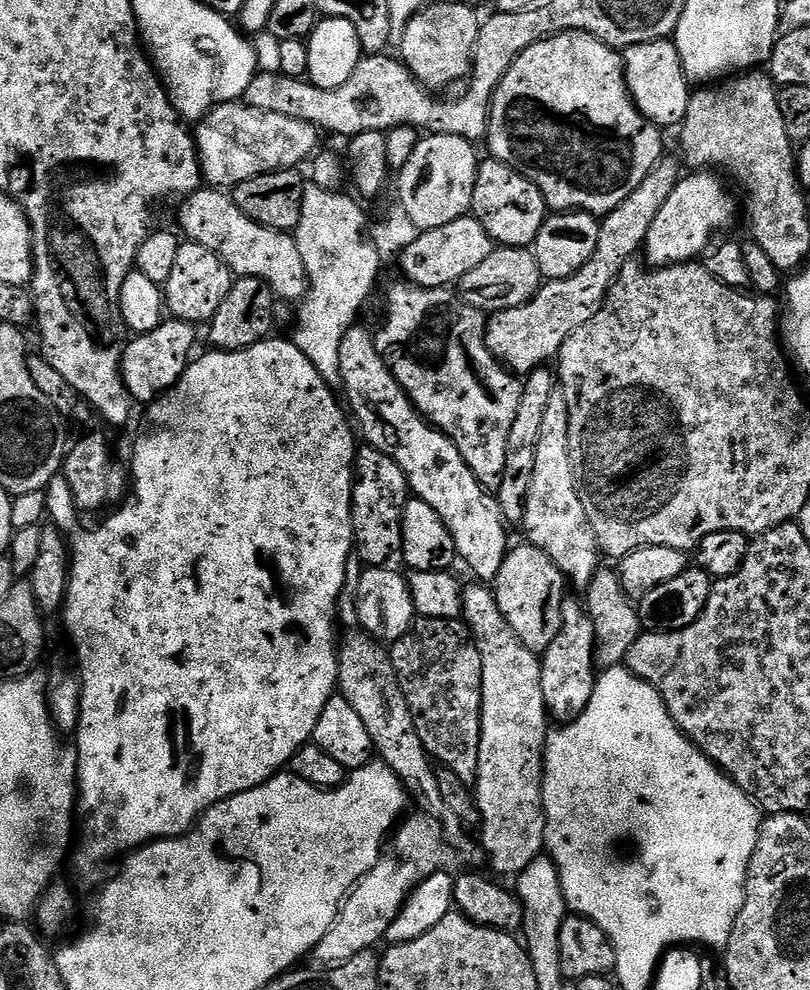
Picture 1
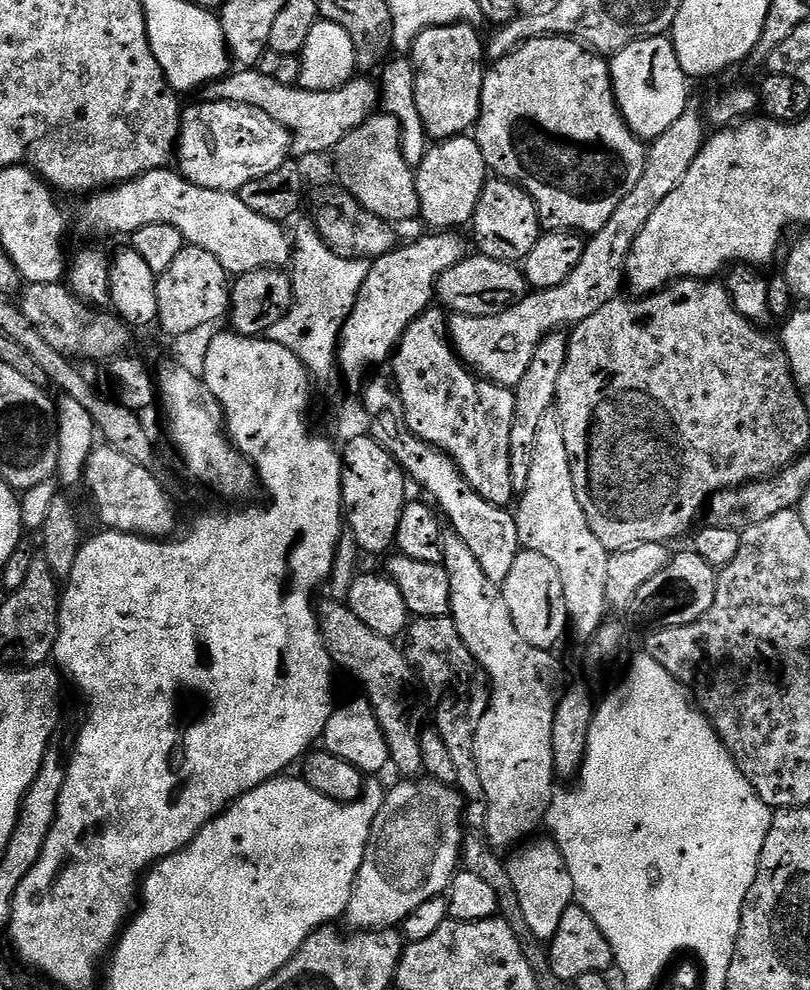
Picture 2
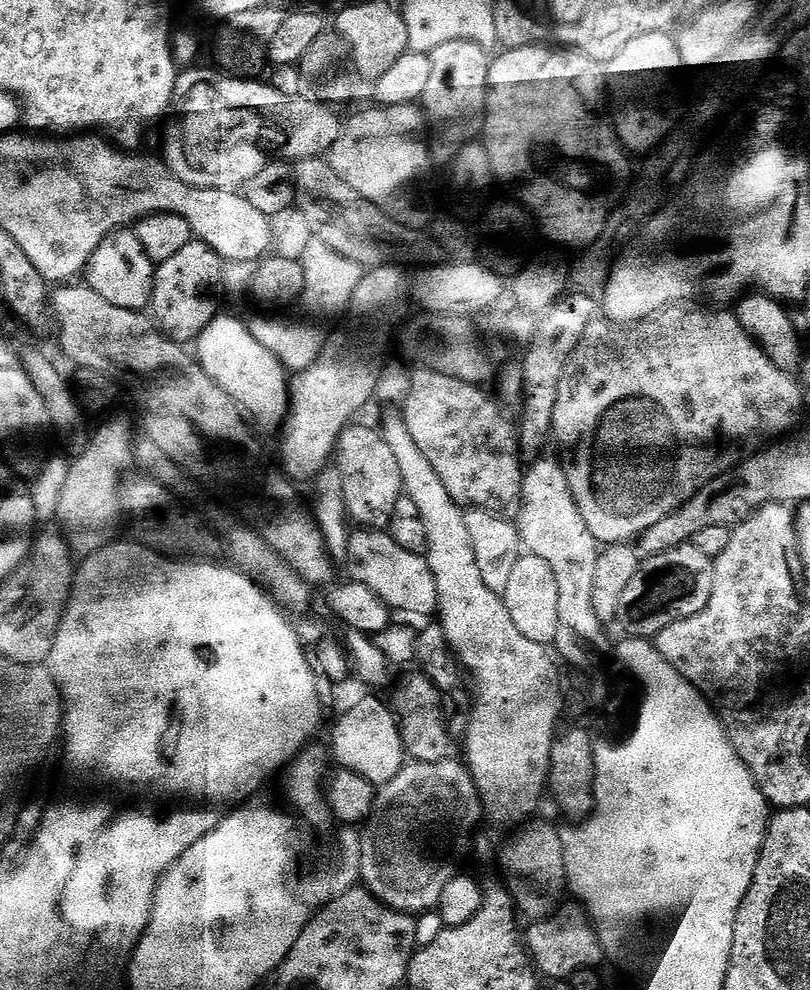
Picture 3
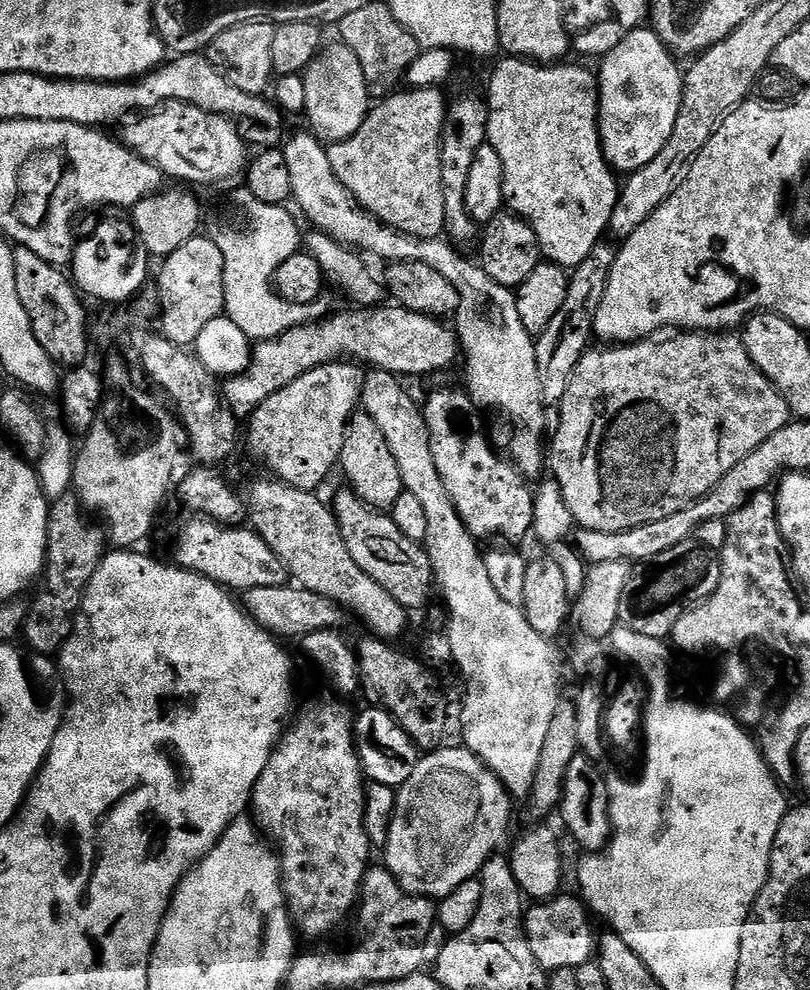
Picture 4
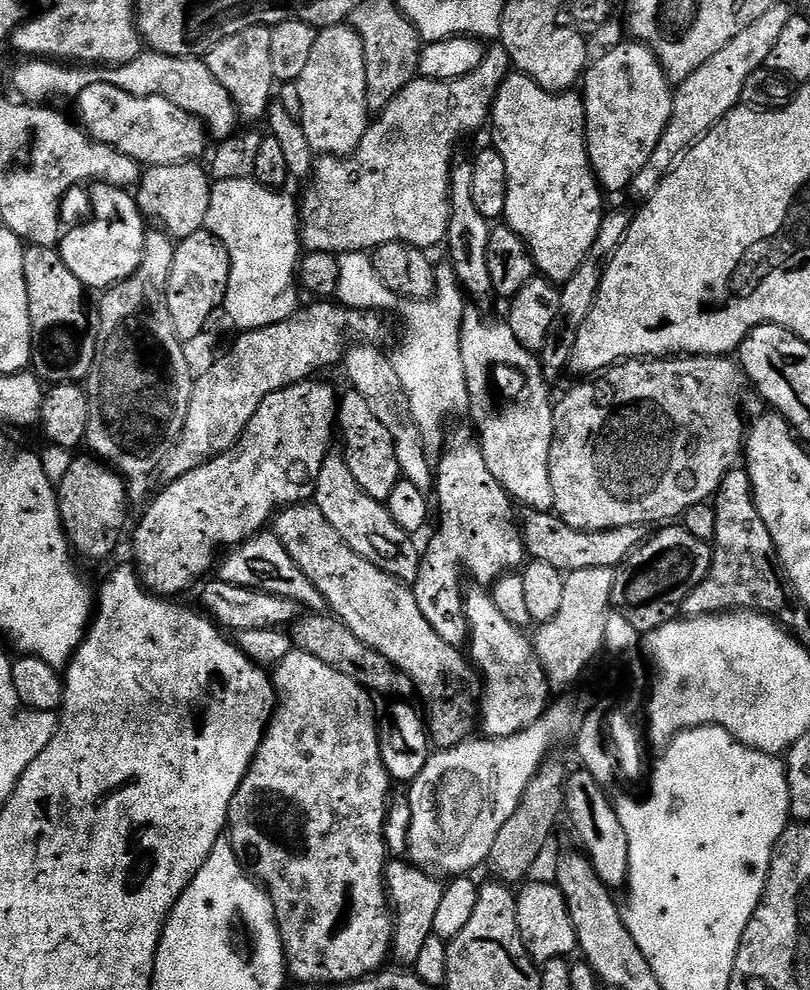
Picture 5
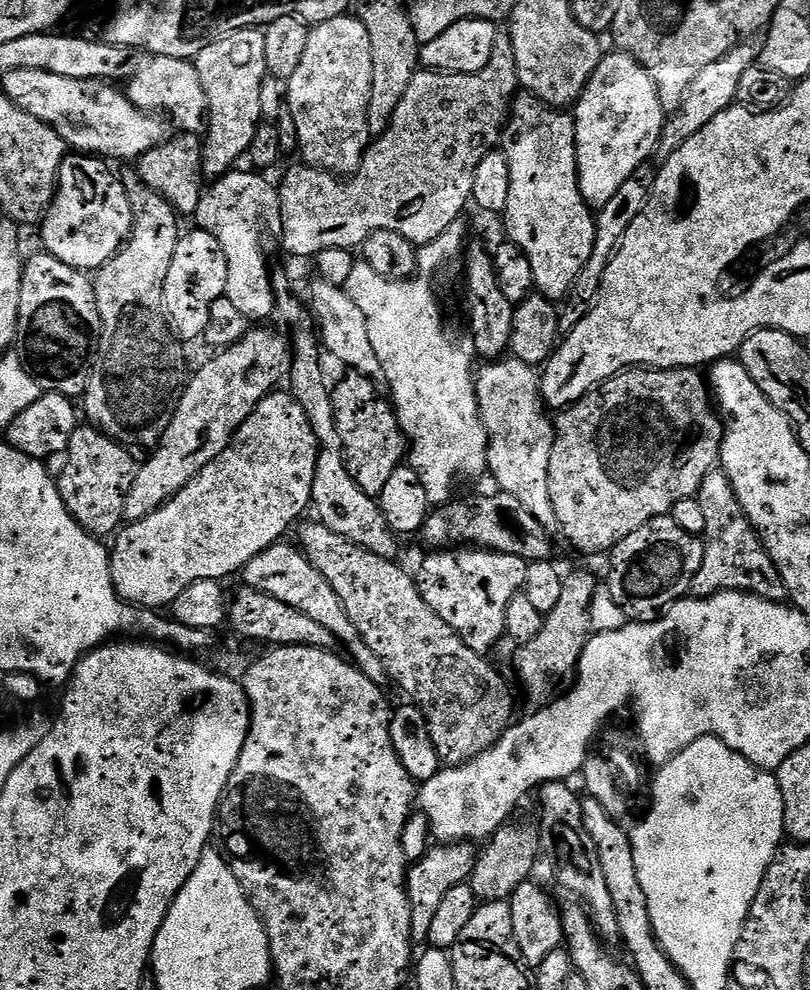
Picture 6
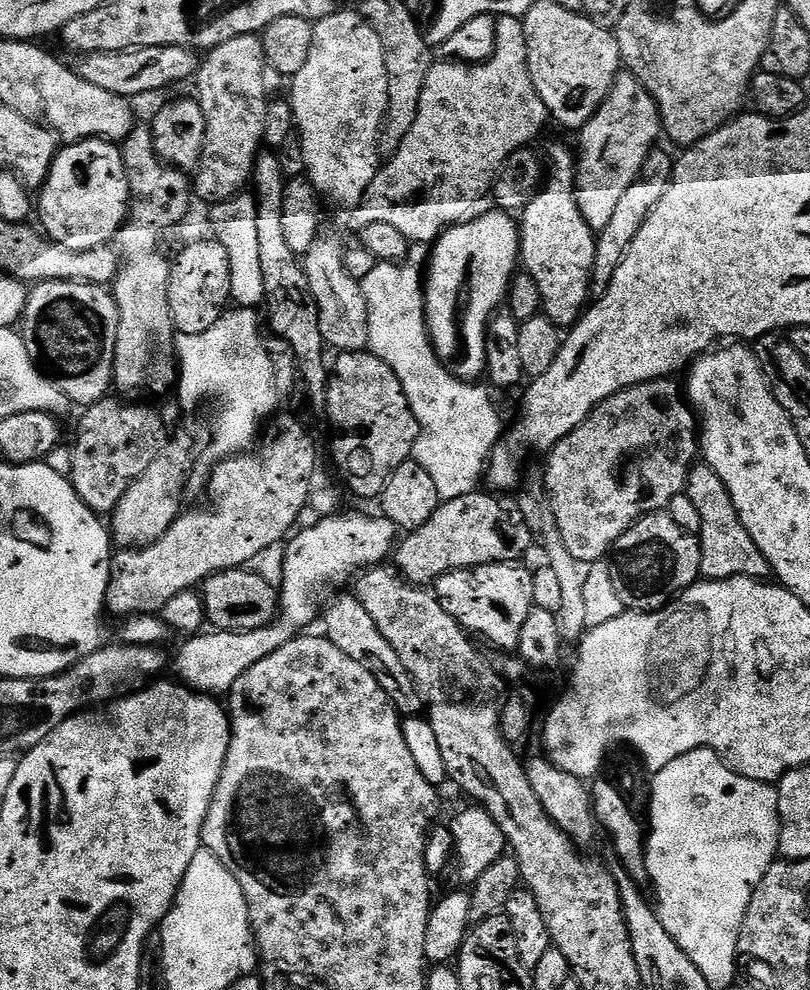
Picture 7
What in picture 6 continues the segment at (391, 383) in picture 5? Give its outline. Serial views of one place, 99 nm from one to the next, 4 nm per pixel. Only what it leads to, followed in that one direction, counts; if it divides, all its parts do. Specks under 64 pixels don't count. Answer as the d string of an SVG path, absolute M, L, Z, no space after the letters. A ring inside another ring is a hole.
M319 278L313 280L310 311L318 321L318 335L323 351L327 355L329 352L338 363L345 364L345 369L360 372L363 376L379 377L380 363L370 342L370 326L366 324L366 314L358 310L358 302L350 299L341 285L331 284Z

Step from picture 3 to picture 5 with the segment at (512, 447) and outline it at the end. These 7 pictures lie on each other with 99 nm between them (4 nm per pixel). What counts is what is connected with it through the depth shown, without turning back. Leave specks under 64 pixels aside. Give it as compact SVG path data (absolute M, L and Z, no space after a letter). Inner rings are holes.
M475 439L456 440L443 449L440 464L434 468L434 500L440 503L440 529L432 536L428 549L423 549L418 566L416 580L411 584L414 602L418 602L418 610L434 631L445 642L450 642L455 648L463 649L469 643L468 619L464 613L466 592L460 589L460 579L464 576L464 568L477 580L477 585L492 586L504 576L523 569L526 564L526 549L522 528L518 520L518 512L514 501L507 490L490 474L490 466L486 466L486 458L482 458L482 450Z

